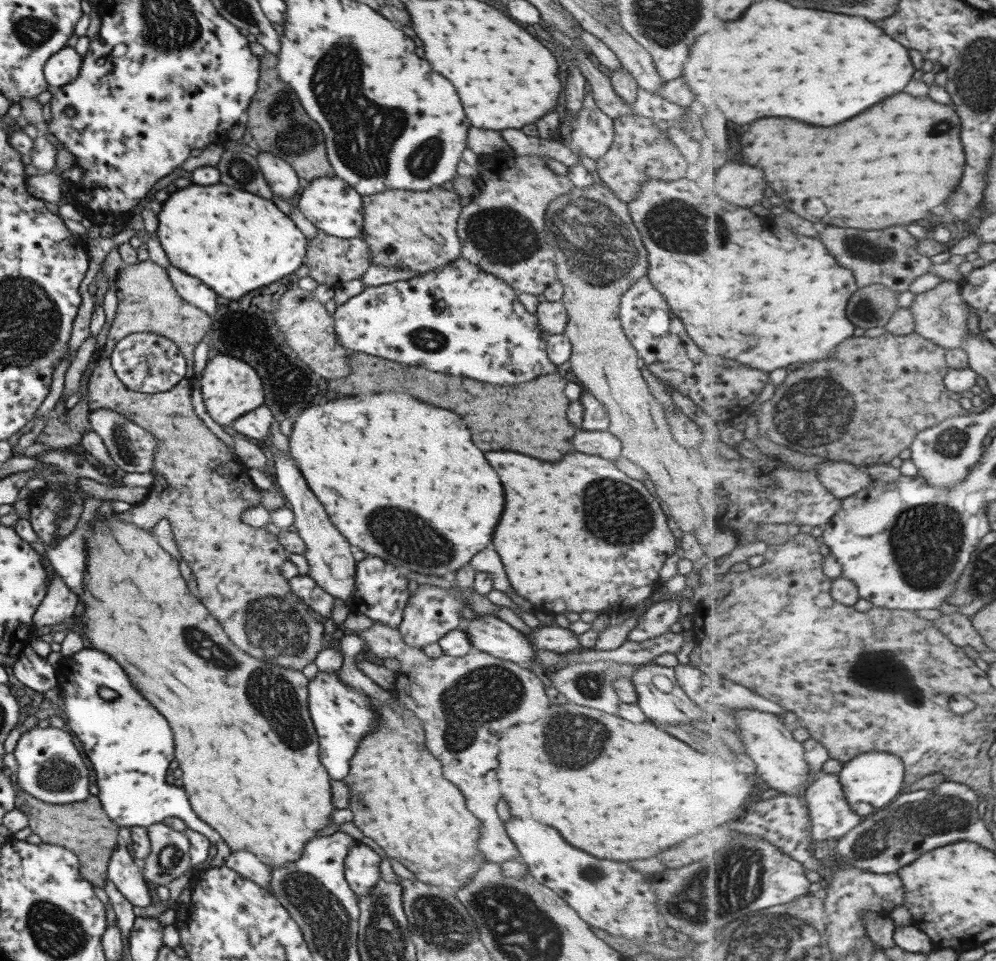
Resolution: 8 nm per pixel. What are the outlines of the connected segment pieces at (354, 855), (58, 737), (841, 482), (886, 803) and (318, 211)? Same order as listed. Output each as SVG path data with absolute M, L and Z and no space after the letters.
M356 842L344 858L344 872L350 888L357 898L368 896L380 880L380 856L370 846Z
M37 726L26 730L26 732L20 735L13 753L18 766L20 766L16 774L16 781L14 781L17 790L26 792L33 798L47 804L83 802L91 796L88 786L90 786L90 774L92 774L92 770L84 762L84 758L80 754L80 748L78 750L76 744L74 744L74 736L70 730L58 729L51 726L47 728Z
M824 460L816 465L820 471L820 478L832 493L838 498L844 499L866 490L876 481L867 470L859 464L850 462L832 462Z
M874 750L862 754L850 762L843 764L839 773L842 778L844 791L856 812L867 816L874 812L882 811L882 808L890 807L896 799L906 792L907 768L904 760L896 753Z
M338 177L316 178L309 181L310 184L302 192L298 200L300 212L308 218L308 221L317 228L323 230L330 236L338 238L358 238L362 235L363 208L362 195Z

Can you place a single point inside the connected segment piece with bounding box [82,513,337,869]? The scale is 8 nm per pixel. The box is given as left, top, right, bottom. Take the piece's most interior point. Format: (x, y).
(245, 740)

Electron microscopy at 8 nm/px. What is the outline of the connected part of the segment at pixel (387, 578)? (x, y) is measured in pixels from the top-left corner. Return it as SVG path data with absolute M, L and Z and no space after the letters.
M371 556L358 561L355 569L355 591L352 598L354 611L365 614L373 621L398 627L404 618L404 607L408 605L410 597L405 572L396 565Z

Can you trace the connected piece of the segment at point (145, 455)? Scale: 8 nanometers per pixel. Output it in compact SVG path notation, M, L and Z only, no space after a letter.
M92 410L88 415L91 430L94 431L106 445L110 457L123 473L150 472L154 469L154 451L156 451L156 436L138 426L132 420L128 420L124 414L118 414L114 410Z

